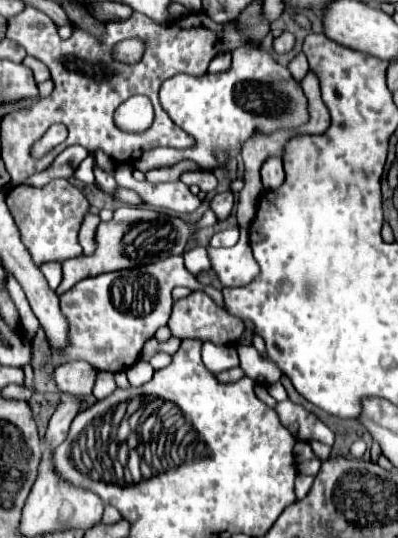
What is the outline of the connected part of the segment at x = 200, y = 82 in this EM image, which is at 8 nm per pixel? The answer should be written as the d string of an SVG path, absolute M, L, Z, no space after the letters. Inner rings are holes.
M248 46L232 52L232 68L224 74L204 74L204 76L176 74L168 78L160 88L160 104L172 122L176 122L182 130L186 130L196 138L196 146L190 150L148 150L134 162L134 168L140 172L148 172L152 168L162 168L162 166L174 166L182 160L192 160L198 168L214 170L218 168L218 162L214 158L216 150L226 150L230 158L234 158L240 154L242 144L254 134L254 130L270 134L278 128L298 128L308 120L306 96L300 90L298 82L292 78L288 68L276 64L272 56L260 46Z

